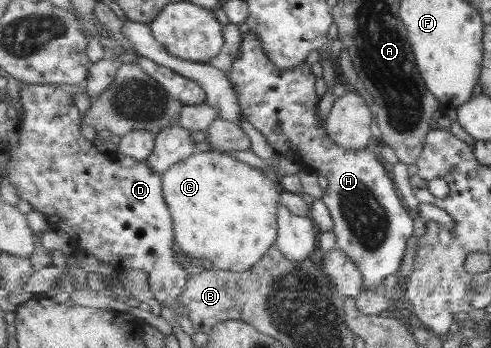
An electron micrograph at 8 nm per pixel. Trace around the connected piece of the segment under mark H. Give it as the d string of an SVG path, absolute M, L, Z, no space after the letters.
M248 30L241 34L241 45L236 57L229 58L232 68L227 77L232 83L234 91L239 97L243 113L249 123L258 131L277 154L291 159L294 163L311 170L317 176L327 179L328 187L322 196L323 203L329 207L335 221L333 232L337 235L337 246L358 266L363 276L363 285L366 291L377 291L383 282L401 268L406 255L408 239L414 235L415 219L411 211L404 207L394 179L388 177L382 159L373 153L370 146L362 150L350 150L341 147L330 137L326 130L326 121L320 114L320 95L316 91L316 75L308 63L302 63L295 69L279 69L265 52L265 43L256 33Z

